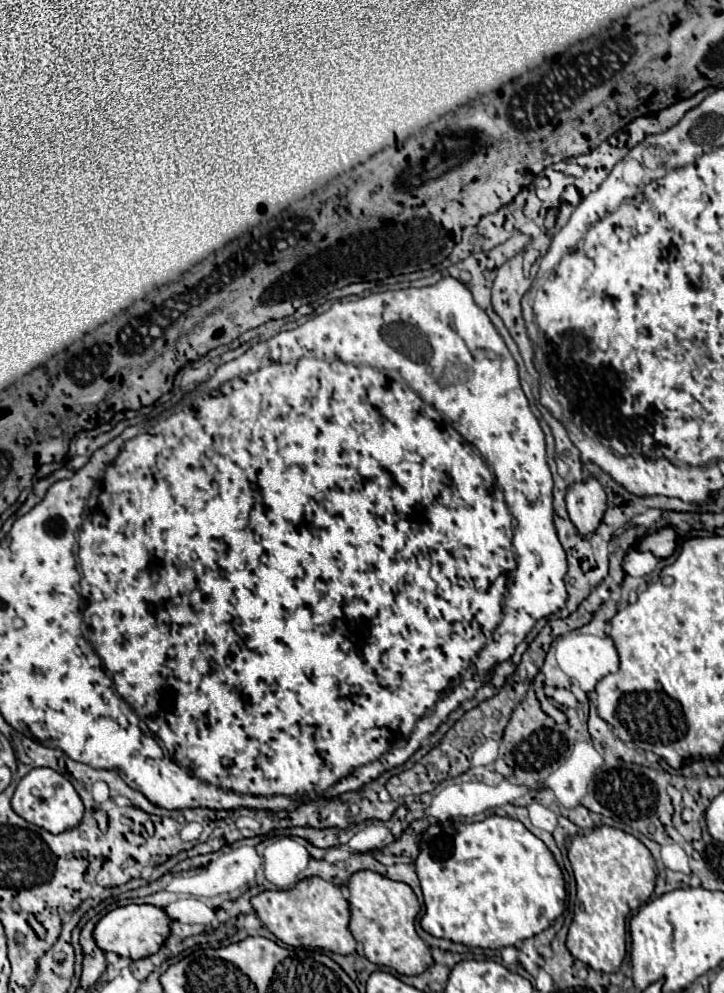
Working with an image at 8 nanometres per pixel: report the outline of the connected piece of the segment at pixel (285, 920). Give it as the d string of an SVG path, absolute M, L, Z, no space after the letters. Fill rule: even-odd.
M319 876L305 878L297 882L291 890L265 890L257 894L251 902L263 926L287 946L323 948L343 956L357 950L357 942L349 932L349 902L343 898L339 886Z

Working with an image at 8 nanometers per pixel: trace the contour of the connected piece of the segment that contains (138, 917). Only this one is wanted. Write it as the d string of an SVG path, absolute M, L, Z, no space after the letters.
M129 904L123 908L115 908L113 912L101 918L101 922L95 928L95 940L103 952L115 952L123 958L141 960L155 954L169 938L169 932L171 932L171 918L165 914L163 908L151 904L141 904L141 906Z

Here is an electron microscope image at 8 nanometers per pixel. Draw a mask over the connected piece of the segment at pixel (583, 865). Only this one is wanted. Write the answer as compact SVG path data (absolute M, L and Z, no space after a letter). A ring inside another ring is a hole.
M601 826L591 830L587 836L583 834L571 840L569 862L577 880L577 902L567 948L577 960L593 970L613 974L619 970L627 952L625 920L653 894L655 860L645 844L635 836L611 826Z

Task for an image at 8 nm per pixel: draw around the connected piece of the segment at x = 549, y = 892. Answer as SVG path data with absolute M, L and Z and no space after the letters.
M489 816L483 822L447 822L431 826L421 838L421 854L414 861L425 898L421 928L437 938L447 938L471 948L515 946L547 930L565 908L565 880L555 858L539 838L527 834L521 822L507 816Z

